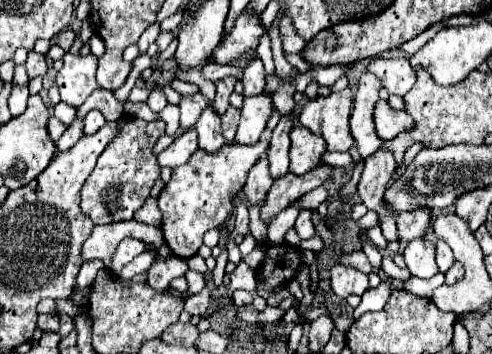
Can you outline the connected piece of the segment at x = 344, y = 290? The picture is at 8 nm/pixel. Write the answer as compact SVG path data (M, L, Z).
M334 266L332 272L330 272L330 286L332 286L332 292L338 296L338 298L348 298L350 294L356 294L356 296L362 296L370 284L368 284L368 276L362 274L360 270L356 270L354 266Z

